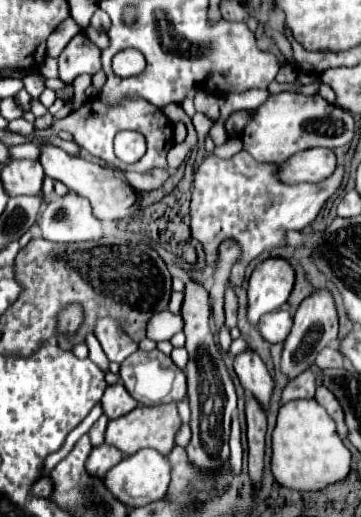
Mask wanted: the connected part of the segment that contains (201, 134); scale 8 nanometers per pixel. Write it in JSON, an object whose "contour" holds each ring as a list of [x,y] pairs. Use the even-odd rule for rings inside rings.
{"contour":[[[195,113],[192,117],[192,123],[198,135],[198,146],[203,148],[205,144],[205,137],[209,133],[214,121],[201,113]]]}

